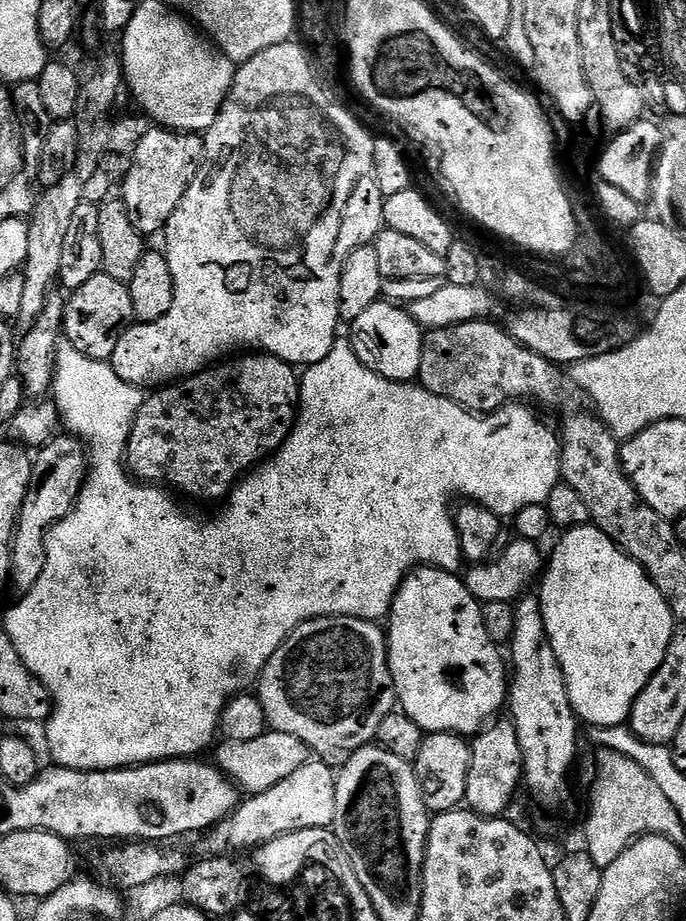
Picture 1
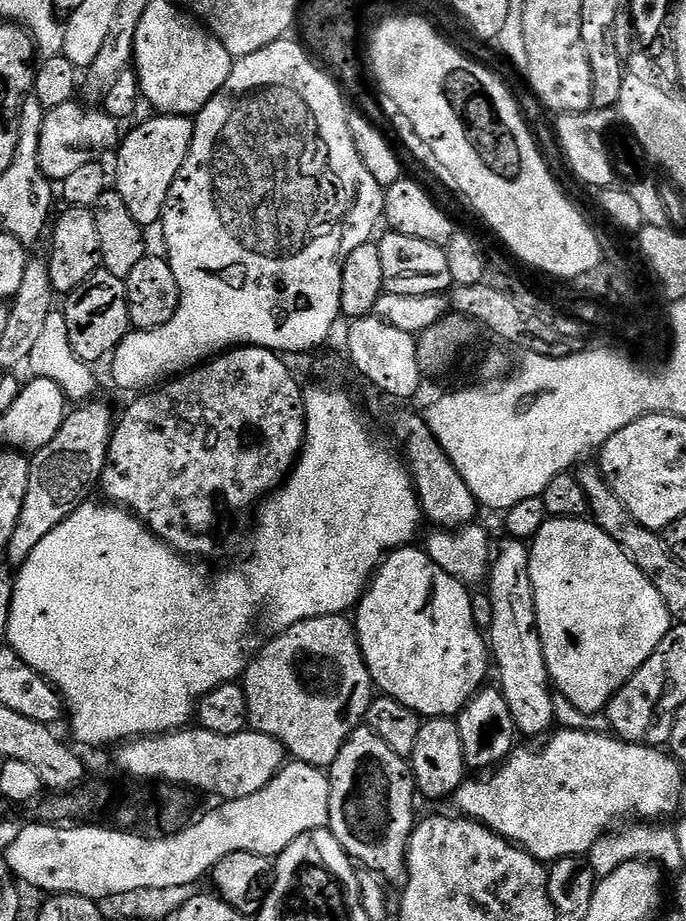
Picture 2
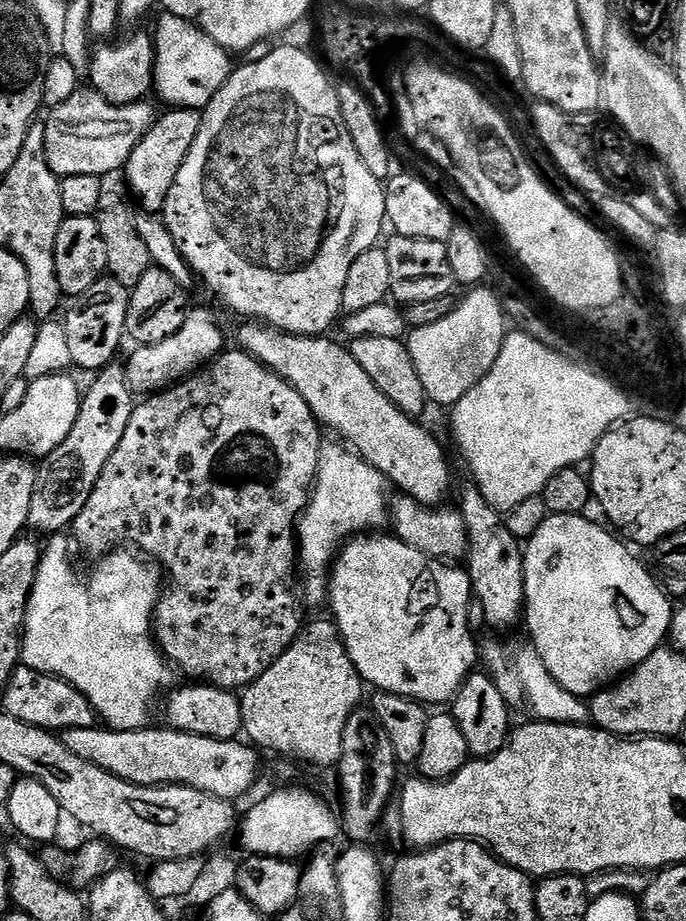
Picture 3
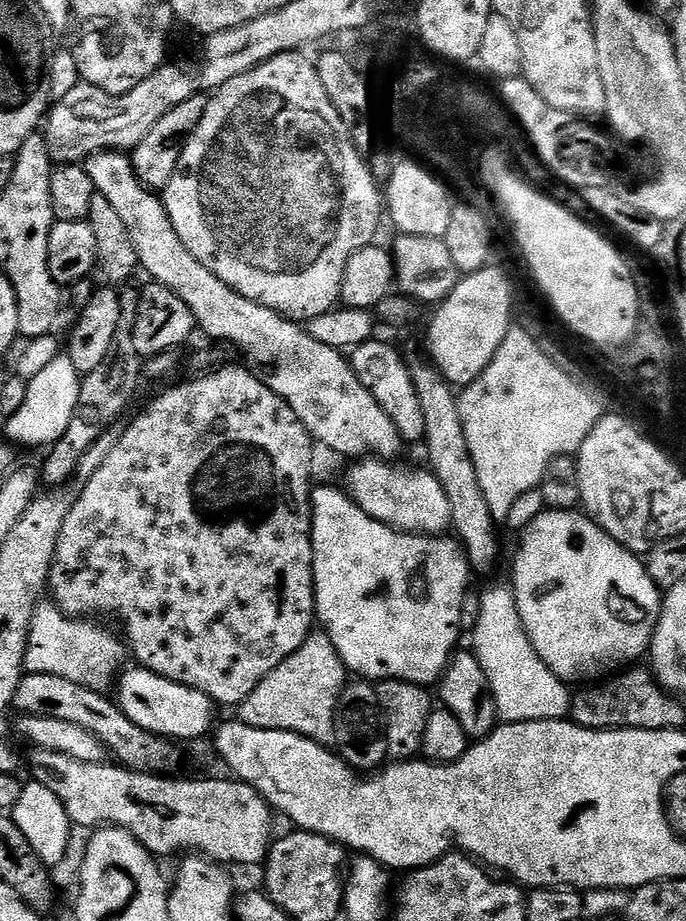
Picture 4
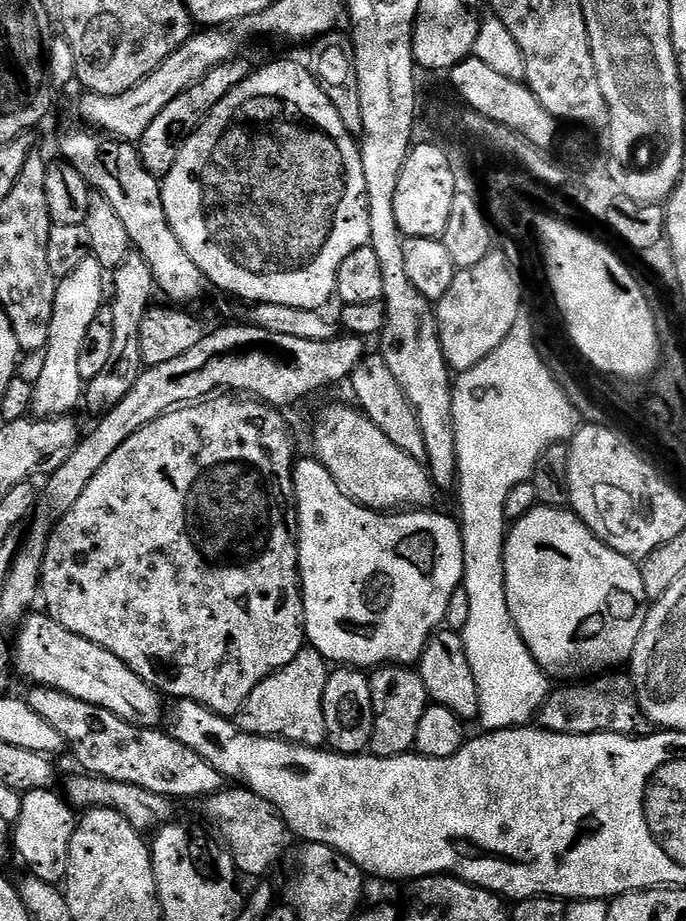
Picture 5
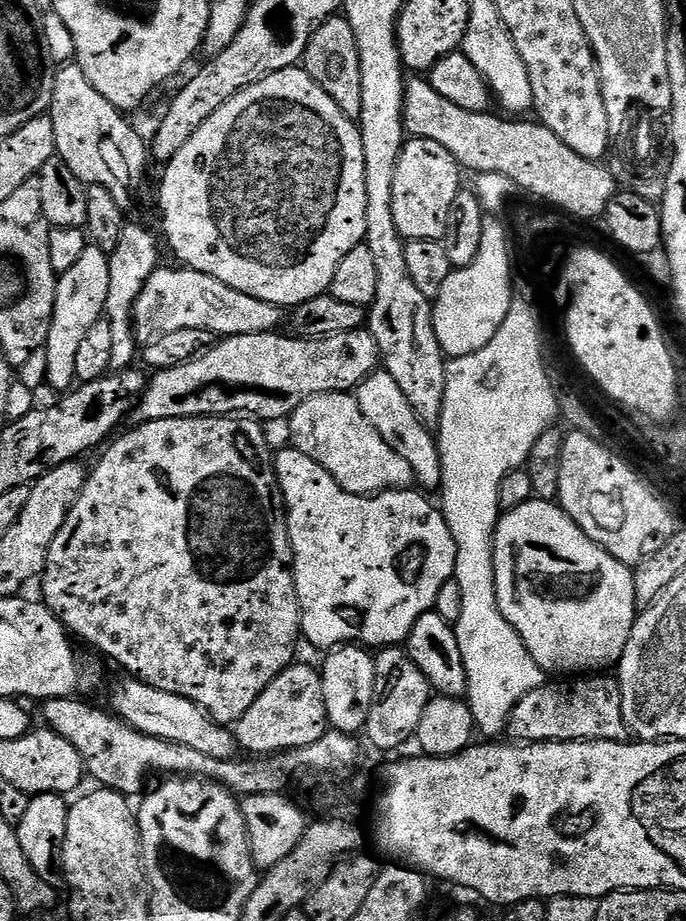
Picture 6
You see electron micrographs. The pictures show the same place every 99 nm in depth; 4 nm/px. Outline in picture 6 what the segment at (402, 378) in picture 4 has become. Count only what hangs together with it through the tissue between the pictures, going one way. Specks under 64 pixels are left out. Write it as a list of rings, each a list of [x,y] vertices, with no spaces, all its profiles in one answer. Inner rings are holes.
[[[377,370],[367,376],[364,381],[354,389],[354,395],[362,414],[366,414],[366,422],[382,434],[382,438],[390,446],[390,450],[397,452],[406,462],[410,462],[410,470],[415,483],[421,489],[439,489],[442,484],[442,462],[440,461],[440,445],[437,437],[430,433],[429,425],[414,414],[414,406],[406,402],[406,394],[398,387],[398,382],[390,378],[390,374],[383,370]]]

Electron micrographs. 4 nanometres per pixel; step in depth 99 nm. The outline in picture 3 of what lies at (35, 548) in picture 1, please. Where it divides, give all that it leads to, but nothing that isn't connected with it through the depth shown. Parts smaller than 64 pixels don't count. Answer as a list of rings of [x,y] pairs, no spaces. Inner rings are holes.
[[[108,364],[91,380],[92,385],[83,389],[78,418],[74,418],[74,427],[66,434],[66,442],[39,461],[34,499],[30,502],[28,515],[31,531],[60,534],[72,525],[78,514],[82,514],[82,506],[86,506],[106,462],[110,462],[110,454],[118,450],[118,442],[122,442],[122,434],[126,434],[134,407],[134,393],[128,389],[124,364]]]

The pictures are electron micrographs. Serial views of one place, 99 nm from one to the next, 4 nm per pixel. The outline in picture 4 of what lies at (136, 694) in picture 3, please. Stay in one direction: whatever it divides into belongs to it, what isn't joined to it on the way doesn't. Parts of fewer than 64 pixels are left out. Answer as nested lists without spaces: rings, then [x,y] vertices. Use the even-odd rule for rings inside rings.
[[[41,603],[34,614],[28,635],[25,669],[28,672],[58,674],[58,678],[70,678],[70,682],[78,682],[96,692],[107,693],[125,667],[126,644],[119,635],[112,636],[111,630],[100,624],[103,623],[68,616],[55,603]]]

